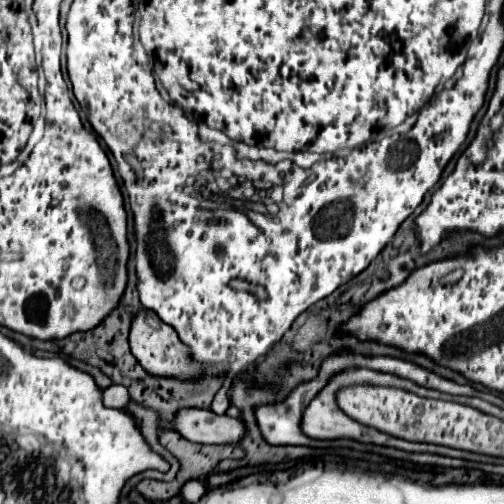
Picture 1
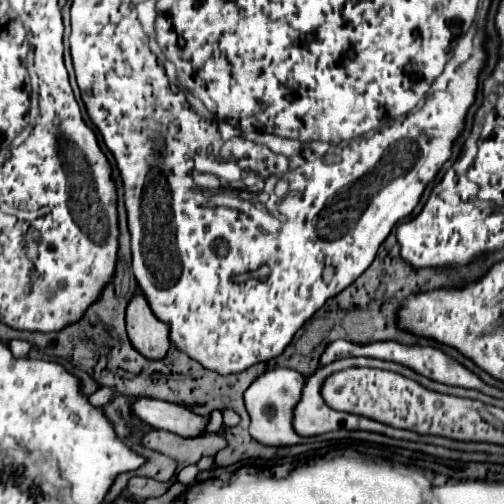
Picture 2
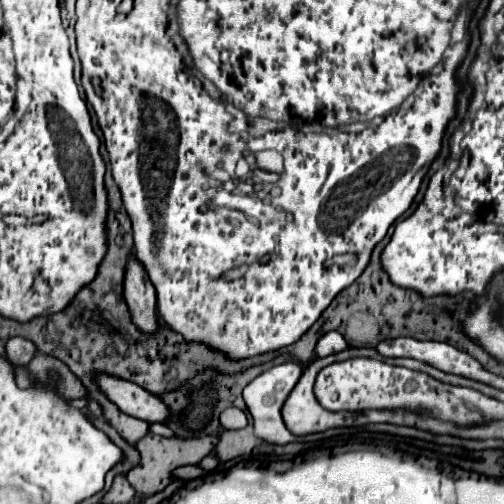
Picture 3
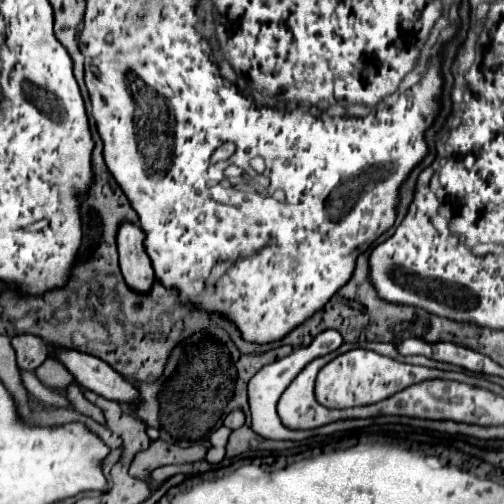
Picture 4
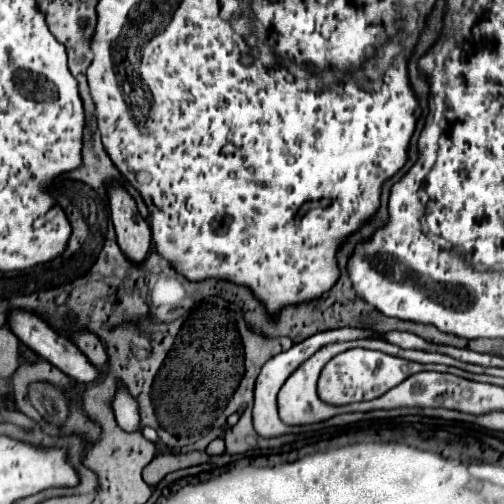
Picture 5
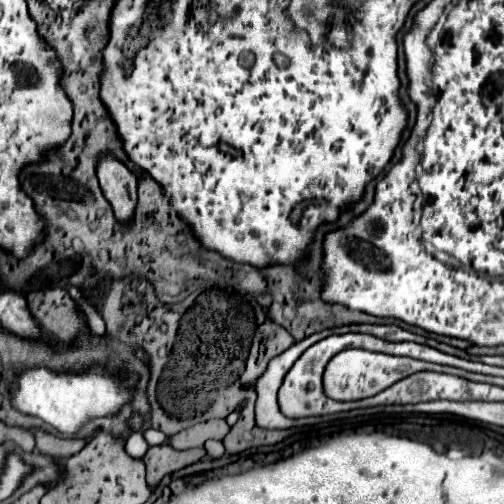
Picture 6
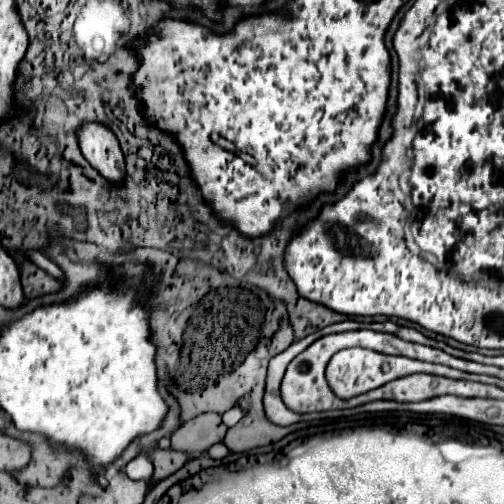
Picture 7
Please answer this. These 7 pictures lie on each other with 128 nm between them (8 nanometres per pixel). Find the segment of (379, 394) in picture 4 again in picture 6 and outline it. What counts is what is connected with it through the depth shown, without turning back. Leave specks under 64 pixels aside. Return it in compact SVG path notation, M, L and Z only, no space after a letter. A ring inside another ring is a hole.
M342 350L324 370L324 392L332 400L360 400L372 396L372 352Z

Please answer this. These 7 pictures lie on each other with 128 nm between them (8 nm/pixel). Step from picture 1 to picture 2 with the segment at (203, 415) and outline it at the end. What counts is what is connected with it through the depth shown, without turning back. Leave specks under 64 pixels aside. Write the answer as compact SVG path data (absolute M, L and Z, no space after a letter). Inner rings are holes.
M140 396L132 400L130 410L144 424L152 428L168 430L184 438L200 436L208 424L208 420L200 420L200 416L192 416L192 412L188 412L186 406L172 404L172 402L160 402L148 396Z

